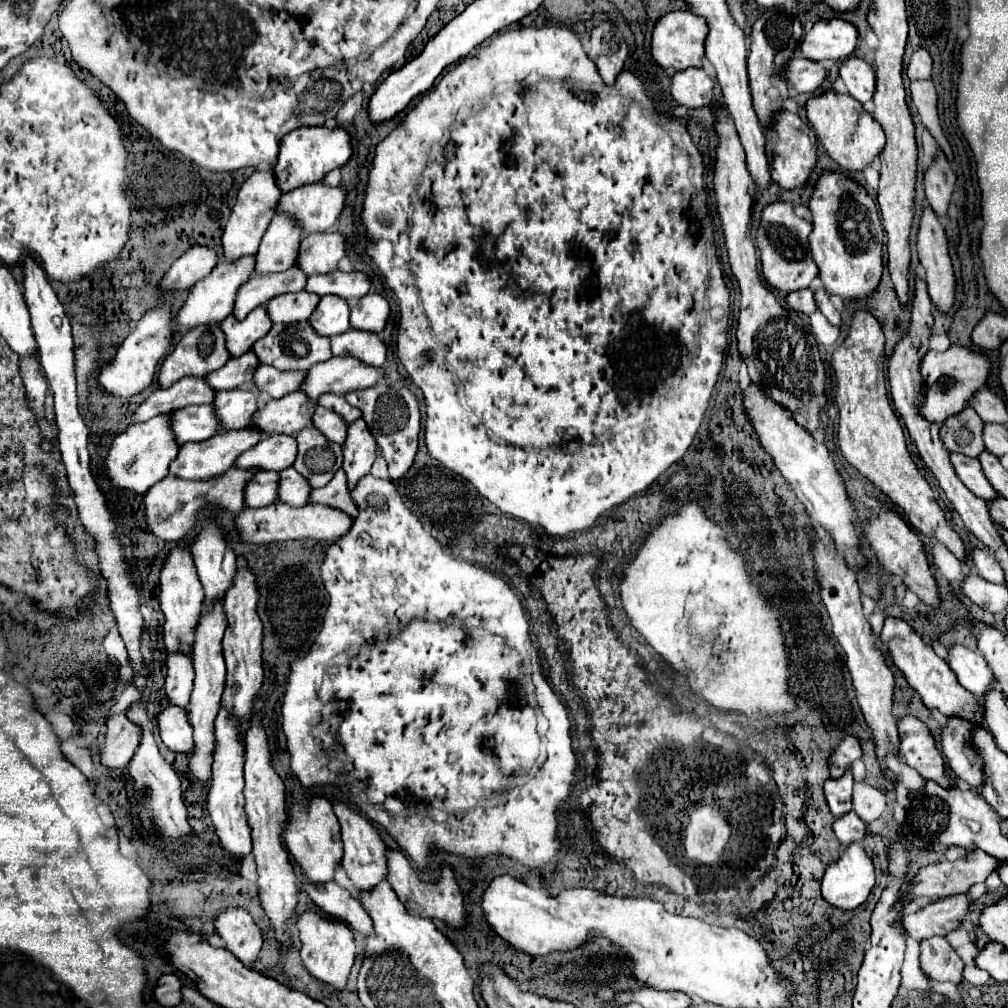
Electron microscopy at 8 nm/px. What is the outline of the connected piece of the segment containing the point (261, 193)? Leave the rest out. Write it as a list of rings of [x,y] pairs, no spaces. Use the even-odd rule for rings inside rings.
[[[272,167],[264,171],[254,171],[240,187],[238,199],[232,207],[232,215],[226,223],[224,235],[222,235],[222,245],[224,245],[224,259],[234,261],[244,255],[254,255],[258,251],[260,239],[270,225],[272,217],[276,215],[276,203],[280,203],[282,191],[276,187],[276,181],[272,179]]]

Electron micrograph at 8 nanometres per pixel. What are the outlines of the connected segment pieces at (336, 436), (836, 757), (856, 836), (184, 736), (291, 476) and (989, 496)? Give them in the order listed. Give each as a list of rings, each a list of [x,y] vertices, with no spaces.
[[[316,407],[314,413],[314,427],[318,431],[322,431],[332,443],[344,443],[346,435],[348,435],[348,423],[344,423],[344,419],[340,419],[340,415],[336,415],[336,411],[328,411],[324,407]]]
[[[844,737],[838,747],[832,749],[830,757],[828,757],[828,769],[830,769],[830,777],[832,779],[838,779],[844,775],[844,771],[850,767],[850,763],[854,759],[862,757],[862,749],[860,749],[860,743],[856,737]]]
[[[846,813],[834,821],[834,833],[840,839],[842,845],[848,845],[850,841],[862,841],[866,835],[866,825],[864,821],[854,813]]]
[[[170,705],[158,715],[160,737],[170,751],[190,753],[192,751],[192,725],[188,723],[188,711]]]
[[[294,467],[280,471],[280,501],[290,503],[292,507],[304,507],[310,499],[312,489],[308,487],[308,479],[304,479]]]
[[[950,453],[950,463],[954,465],[956,475],[960,477],[960,481],[978,497],[982,497],[984,501],[992,501],[998,497],[998,493],[992,489],[992,485],[988,483],[988,479],[984,477],[980,463],[972,457],[960,455],[960,453]]]

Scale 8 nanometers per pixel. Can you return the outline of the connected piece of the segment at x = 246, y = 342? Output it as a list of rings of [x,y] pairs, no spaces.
[[[256,307],[240,323],[236,323],[236,319],[232,319],[232,315],[228,315],[228,319],[224,319],[224,323],[222,323],[222,331],[226,333],[230,355],[238,357],[238,355],[250,351],[252,345],[256,343],[256,339],[264,337],[270,331],[270,327],[272,327],[272,321],[268,319],[266,307]]]

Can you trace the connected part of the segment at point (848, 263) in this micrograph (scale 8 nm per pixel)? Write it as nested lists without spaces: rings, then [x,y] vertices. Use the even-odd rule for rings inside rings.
[[[824,171],[808,201],[812,213],[812,233],[808,237],[812,259],[820,269],[820,279],[828,293],[844,299],[868,297],[882,275],[884,229],[878,207],[866,189],[840,171]]]

